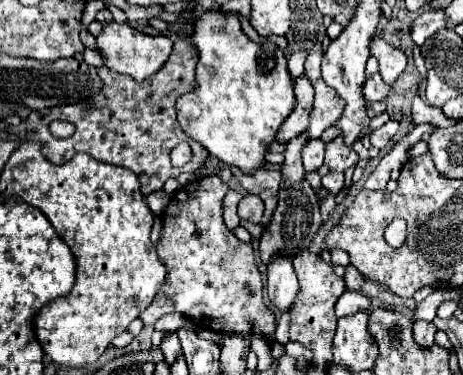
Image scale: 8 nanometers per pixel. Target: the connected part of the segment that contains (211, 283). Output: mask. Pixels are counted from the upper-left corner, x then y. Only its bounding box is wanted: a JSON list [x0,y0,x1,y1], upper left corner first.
[139,175,275,339]

